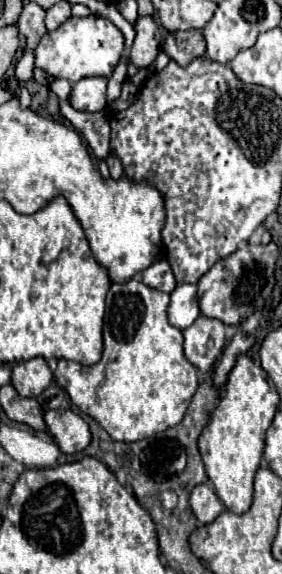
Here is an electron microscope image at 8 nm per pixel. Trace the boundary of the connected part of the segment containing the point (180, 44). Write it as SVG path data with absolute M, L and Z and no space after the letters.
M188 29L188 31L170 31L164 39L162 51L180 65L188 65L188 61L202 57L206 51L202 31Z

